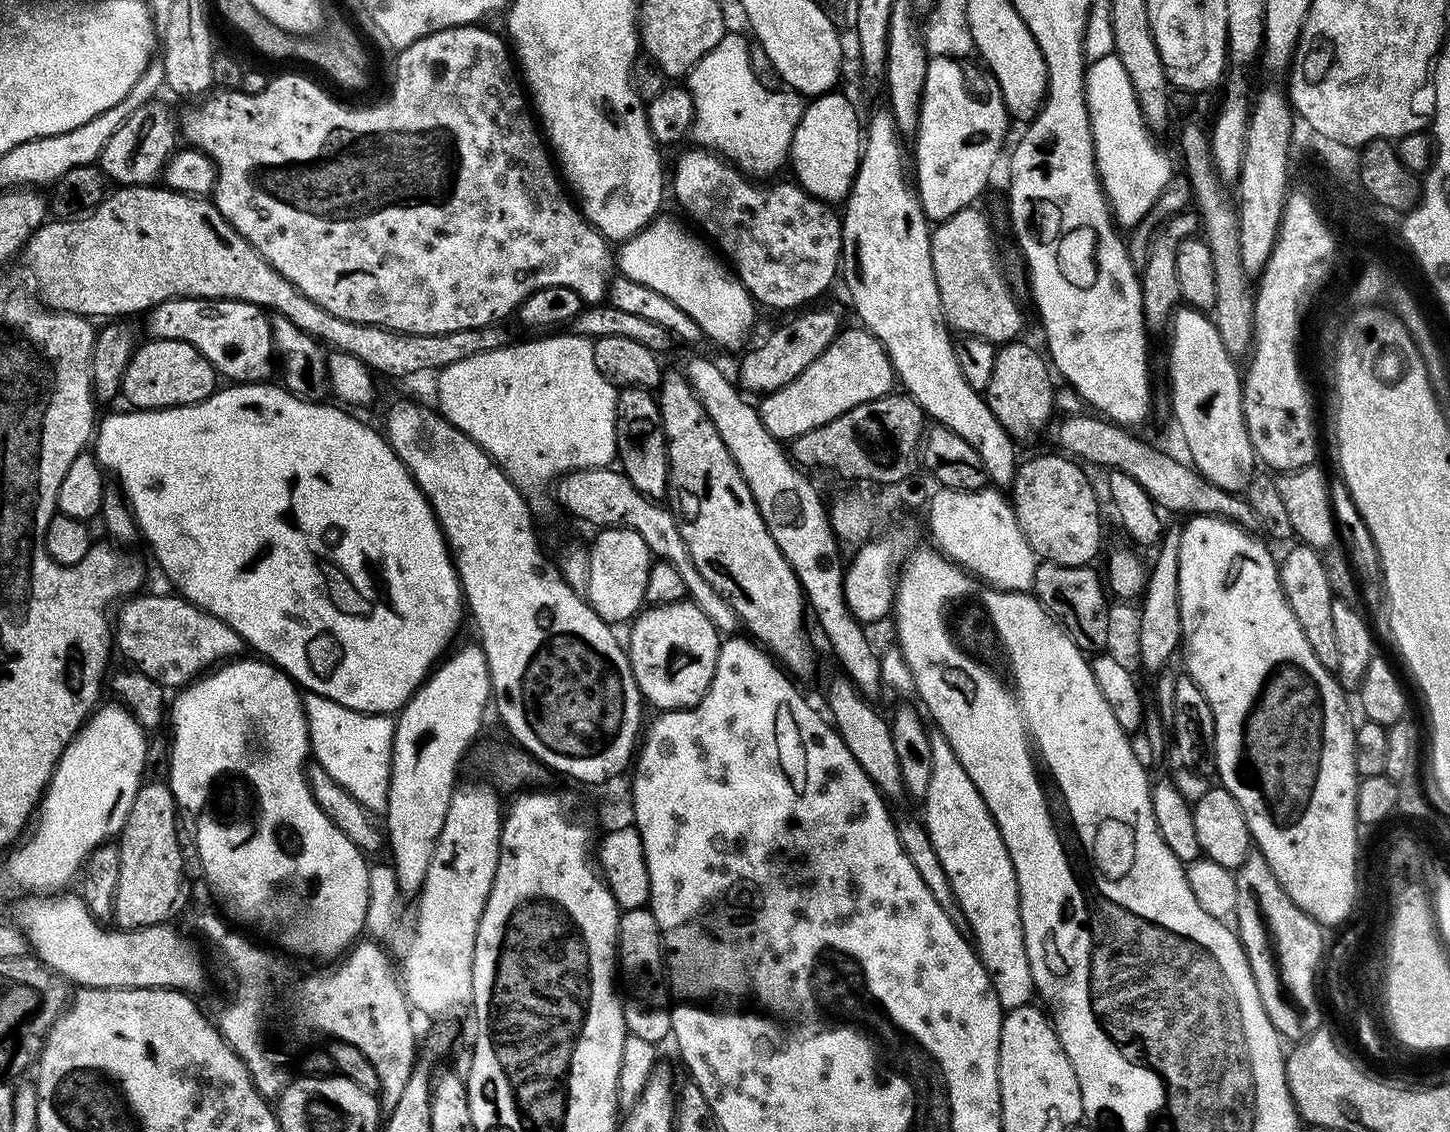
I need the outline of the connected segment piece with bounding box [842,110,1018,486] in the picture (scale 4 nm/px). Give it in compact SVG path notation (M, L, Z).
M881 110L872 117L867 117L866 131L862 136L862 151L860 165L842 208L842 238L844 250L842 253L842 280L848 287L848 296L856 307L856 316L861 325L872 333L886 350L892 362L903 391L920 404L929 417L932 416L937 425L954 430L974 450L978 450L978 458L982 458L982 466L986 466L989 481L996 486L1008 486L1016 479L1017 441L994 418L987 399L981 393L975 392L962 378L960 357L957 345L947 322L944 321L942 298L938 294L938 282L934 278L934 266L930 258L930 242L932 233L930 221L925 216L920 197L913 185L904 181L904 152L900 149L902 137L896 130L896 123L891 112Z

